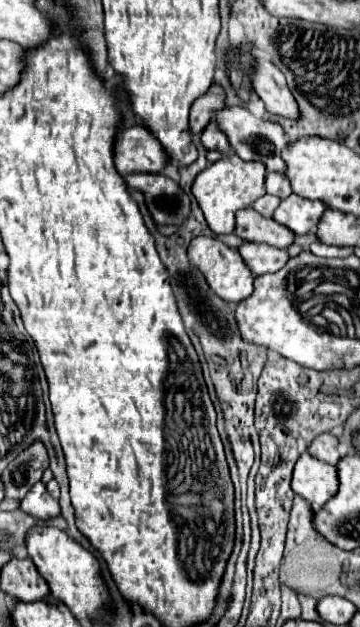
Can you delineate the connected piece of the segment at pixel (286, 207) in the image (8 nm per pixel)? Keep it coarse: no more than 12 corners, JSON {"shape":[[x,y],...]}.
{"shape":[[297,194],[281,200],[273,218],[307,234],[325,214],[321,200]]}

